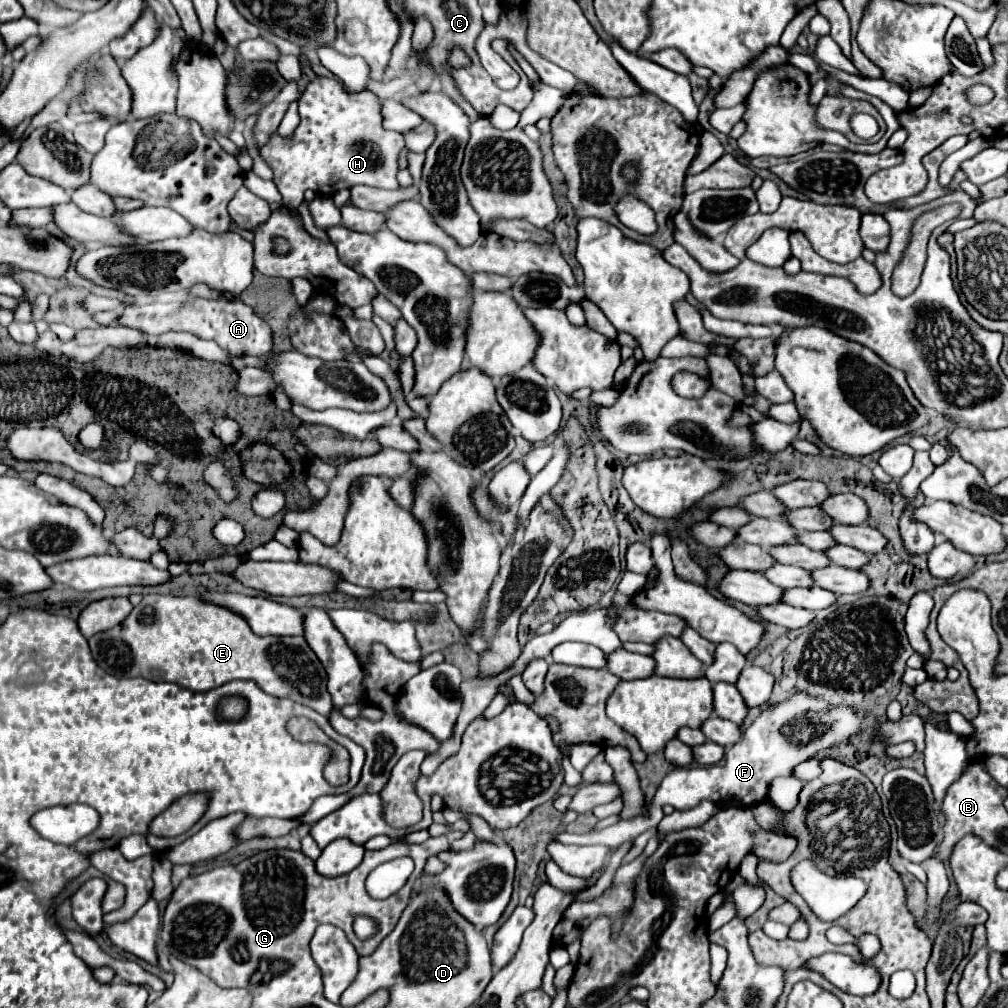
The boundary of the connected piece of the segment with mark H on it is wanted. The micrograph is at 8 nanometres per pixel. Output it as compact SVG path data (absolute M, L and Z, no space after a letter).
M316 77L304 89L300 101L300 125L292 139L272 135L270 141L260 149L260 155L274 171L274 183L282 193L284 205L296 209L304 201L304 191L312 189L318 195L334 195L340 189L352 189L352 185L370 185L378 189L398 189L398 153L404 147L404 135L388 131L382 125L380 97L372 91L346 93L344 85L334 77Z

